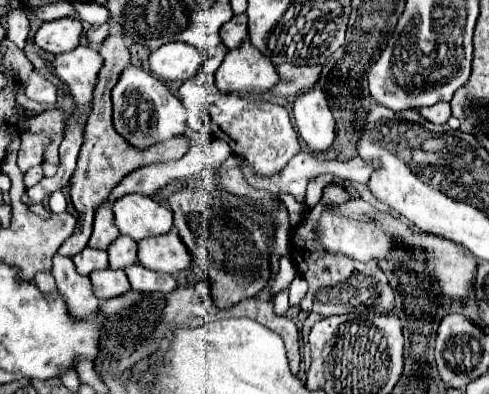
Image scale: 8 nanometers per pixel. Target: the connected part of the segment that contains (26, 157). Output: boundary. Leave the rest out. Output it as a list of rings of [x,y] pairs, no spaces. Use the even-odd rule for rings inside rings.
[[[23,132],[21,136],[21,150],[19,150],[19,158],[17,158],[17,166],[19,170],[25,174],[31,166],[39,166],[43,162],[43,152],[49,146],[51,138],[45,134],[37,134],[37,132]]]

